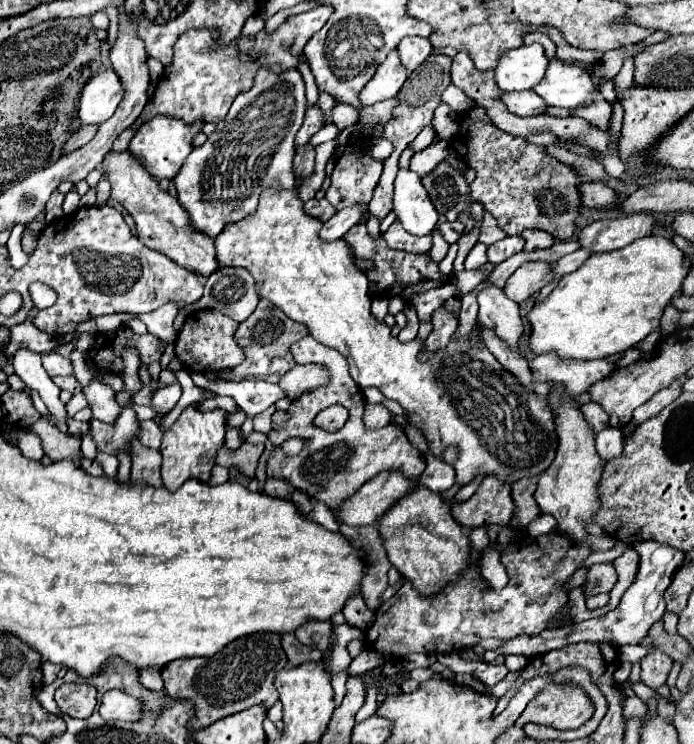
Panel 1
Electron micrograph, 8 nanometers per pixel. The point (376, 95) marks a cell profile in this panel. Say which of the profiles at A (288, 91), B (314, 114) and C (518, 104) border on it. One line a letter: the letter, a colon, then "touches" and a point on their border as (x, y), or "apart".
A: apart
B: apart
C: apart

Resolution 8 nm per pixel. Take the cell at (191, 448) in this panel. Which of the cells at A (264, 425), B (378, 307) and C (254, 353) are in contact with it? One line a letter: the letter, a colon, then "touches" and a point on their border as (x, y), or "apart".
A: apart
B: apart
C: apart

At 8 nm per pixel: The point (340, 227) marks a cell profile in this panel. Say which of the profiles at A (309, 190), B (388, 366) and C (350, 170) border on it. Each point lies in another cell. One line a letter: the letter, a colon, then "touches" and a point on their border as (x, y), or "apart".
A: apart
B: touches (325, 240)
C: touches (351, 205)

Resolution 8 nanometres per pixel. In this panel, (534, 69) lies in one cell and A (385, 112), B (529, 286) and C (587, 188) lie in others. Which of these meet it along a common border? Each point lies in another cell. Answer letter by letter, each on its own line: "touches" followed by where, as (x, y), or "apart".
A: apart
B: apart
C: apart

